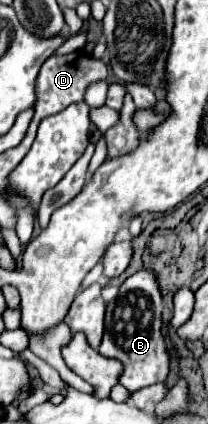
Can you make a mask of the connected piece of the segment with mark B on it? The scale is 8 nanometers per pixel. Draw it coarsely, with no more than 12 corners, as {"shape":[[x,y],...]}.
{"shape":[[150,270],[106,306],[98,352],[136,392],[164,382],[164,300]]}

